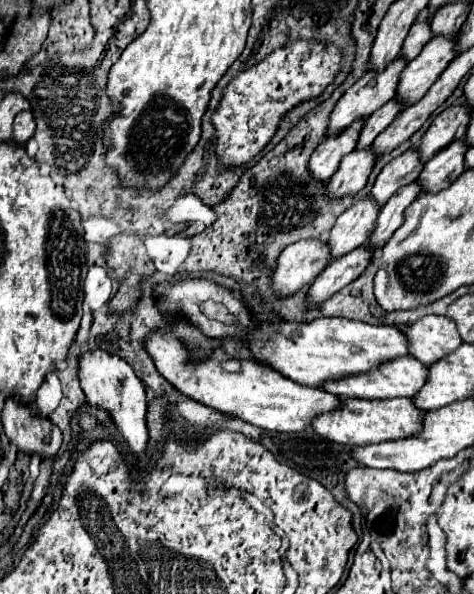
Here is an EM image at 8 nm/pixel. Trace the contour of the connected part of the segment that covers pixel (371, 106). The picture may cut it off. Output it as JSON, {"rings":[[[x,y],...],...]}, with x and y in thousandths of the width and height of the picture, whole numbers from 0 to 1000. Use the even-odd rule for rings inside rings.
{"rings":[[[848,99],[827,103],[806,123],[768,123],[709,173],[696,190],[696,210],[688,217],[688,231],[709,231],[730,221],[747,204],[776,200],[789,187],[797,187],[810,173],[819,173],[831,160],[831,146],[840,140],[844,120],[857,113]]]}

